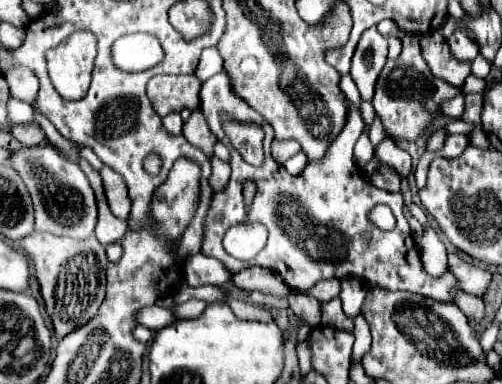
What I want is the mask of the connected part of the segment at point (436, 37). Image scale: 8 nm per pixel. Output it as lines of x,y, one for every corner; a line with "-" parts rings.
435,31
431,35
425,33
423,37
419,37
419,41
421,41
423,57
429,63
435,77
441,77
449,85
463,85
465,77
471,73
469,63
459,63
451,57
445,37
439,31

